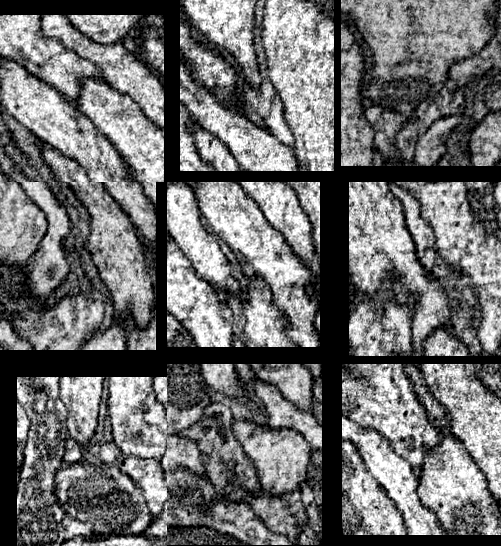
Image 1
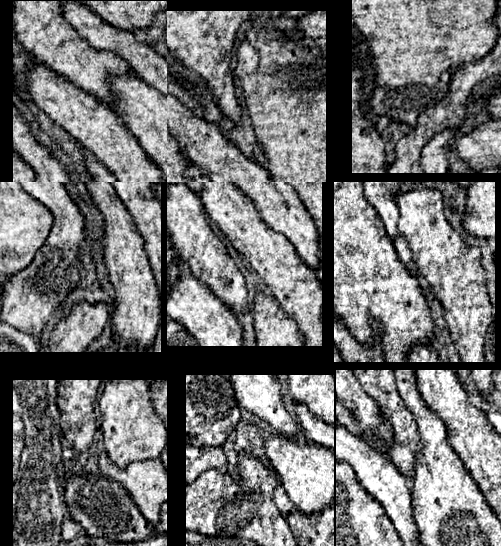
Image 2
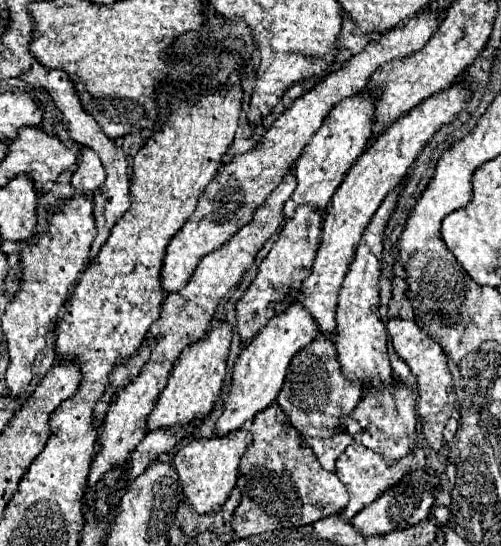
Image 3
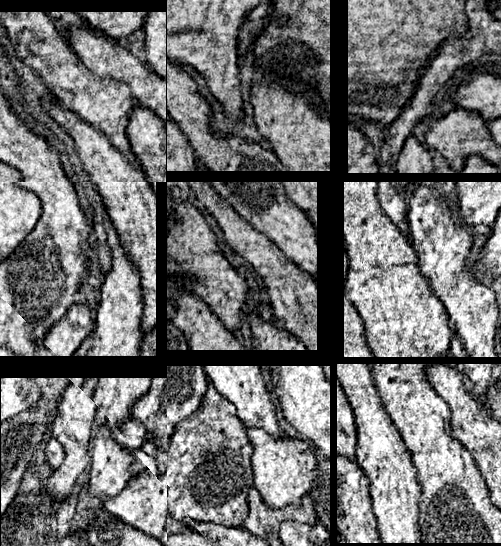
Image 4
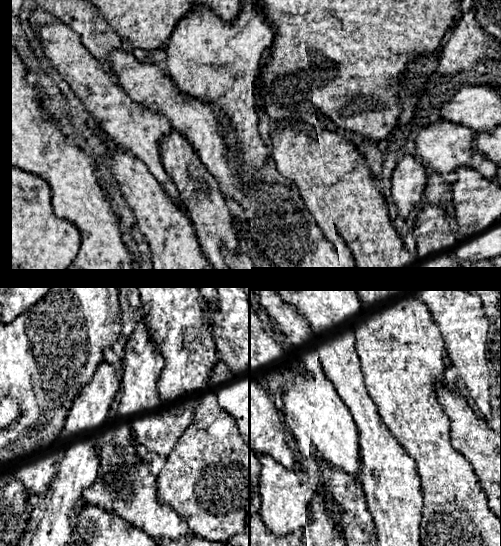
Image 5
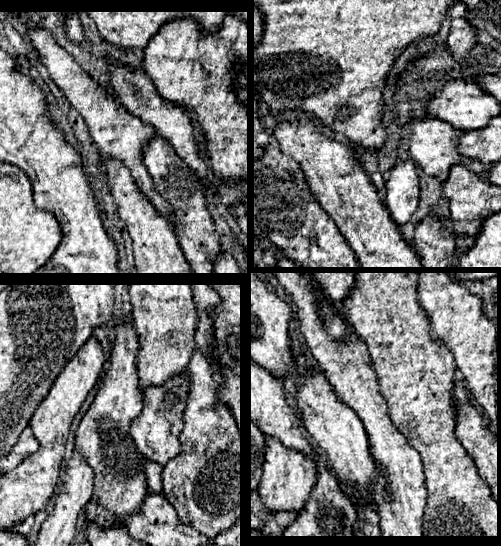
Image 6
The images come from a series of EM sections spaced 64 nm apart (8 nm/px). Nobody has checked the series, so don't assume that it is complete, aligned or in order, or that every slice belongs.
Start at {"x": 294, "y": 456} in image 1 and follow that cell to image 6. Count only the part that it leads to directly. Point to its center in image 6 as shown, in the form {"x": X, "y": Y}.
{"x": 287, "y": 480}

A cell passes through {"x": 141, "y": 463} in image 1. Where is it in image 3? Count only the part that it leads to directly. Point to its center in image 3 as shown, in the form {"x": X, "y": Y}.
{"x": 365, "y": 476}

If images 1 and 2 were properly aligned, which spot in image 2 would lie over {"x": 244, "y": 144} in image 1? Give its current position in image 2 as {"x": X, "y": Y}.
{"x": 222, "y": 165}

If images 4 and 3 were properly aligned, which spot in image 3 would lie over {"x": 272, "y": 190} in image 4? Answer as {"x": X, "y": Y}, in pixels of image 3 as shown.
{"x": 202, "y": 214}

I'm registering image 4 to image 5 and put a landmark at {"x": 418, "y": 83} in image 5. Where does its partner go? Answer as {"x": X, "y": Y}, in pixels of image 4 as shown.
{"x": 419, "y": 71}

